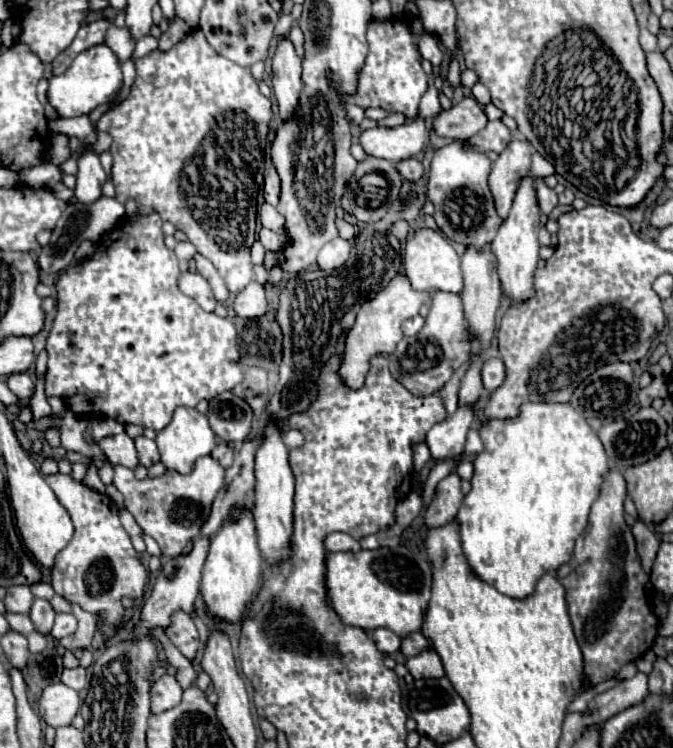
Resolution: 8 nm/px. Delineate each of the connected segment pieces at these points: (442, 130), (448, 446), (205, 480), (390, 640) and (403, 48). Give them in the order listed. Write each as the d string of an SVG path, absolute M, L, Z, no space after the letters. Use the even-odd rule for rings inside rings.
M462 99L452 109L442 111L434 119L434 131L440 137L450 139L468 139L476 135L480 129L484 129L488 123L482 107L476 103L476 99Z
M458 407L458 411L442 421L436 423L428 433L426 433L426 445L430 449L432 459L454 459L460 455L464 441L466 441L466 433L472 425L474 413L470 407Z
M210 455L200 459L200 463L196 463L192 473L188 475L166 471L162 477L146 477L142 481L134 477L134 471L120 465L114 467L114 485L124 495L126 509L134 515L142 531L160 545L162 555L166 557L180 555L180 551L184 551L184 547L200 535L200 529L210 515L212 501L216 493L224 487L224 483L226 469Z
M374 629L372 638L376 643L376 647L386 655L400 649L400 637L390 629Z
M390 19L384 23L372 21L368 25L368 57L360 71L358 91L348 97L346 103L356 103L360 107L382 107L392 113L404 113L406 117L414 117L418 111L420 97L428 91L428 75L420 65L418 53L418 37L410 31L408 21Z

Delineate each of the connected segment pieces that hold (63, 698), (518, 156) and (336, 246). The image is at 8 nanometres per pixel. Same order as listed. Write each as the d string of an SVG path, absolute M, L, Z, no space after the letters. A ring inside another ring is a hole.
M52 683L44 689L40 697L40 717L48 725L52 727L70 725L78 711L80 711L80 697L64 683Z
M514 139L498 155L496 163L492 163L488 185L490 185L492 197L496 201L496 211L502 219L508 217L508 211L512 207L520 181L532 175L530 173L532 153L534 153L534 149L532 149L530 141Z
M334 239L330 243L326 243L320 253L318 253L318 267L322 271L332 271L342 267L348 261L350 255L350 243L344 239Z

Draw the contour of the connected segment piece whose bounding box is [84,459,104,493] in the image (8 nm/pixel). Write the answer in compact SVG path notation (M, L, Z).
M88 459L88 461L90 461L90 467L88 467L88 473L86 473L86 477L84 477L84 483L86 483L90 489L94 489L94 491L104 493L104 483L100 481L98 471L96 471L96 467L94 467L92 459Z

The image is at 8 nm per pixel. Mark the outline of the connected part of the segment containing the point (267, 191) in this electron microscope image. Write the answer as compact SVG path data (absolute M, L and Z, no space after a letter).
M276 169L264 171L264 199L270 205L278 205L278 193L280 193L280 179Z

